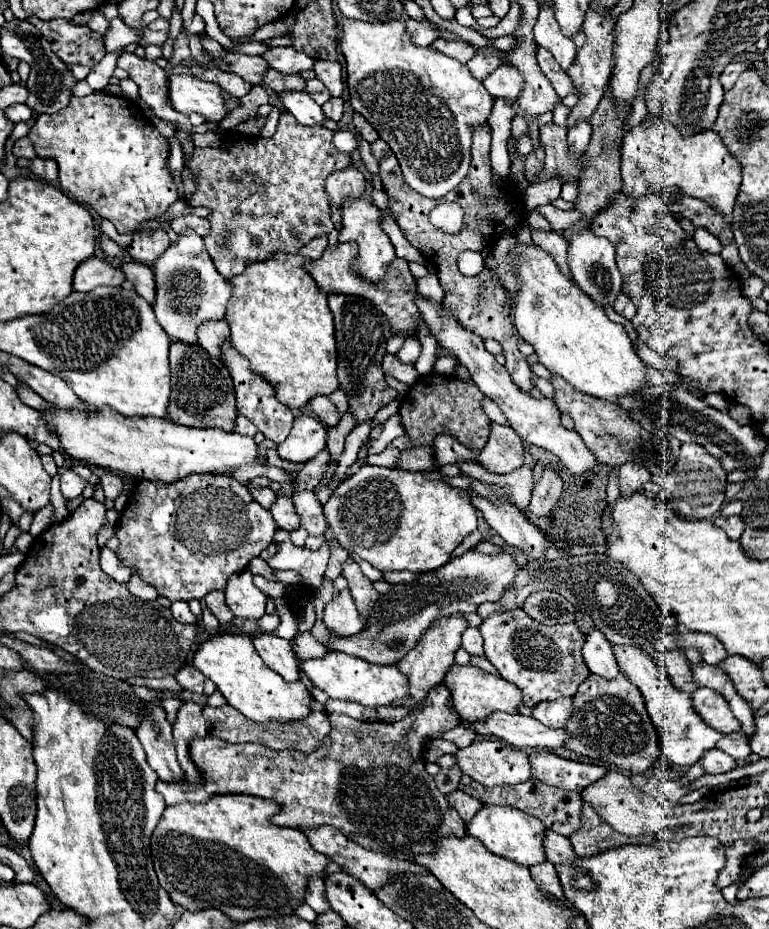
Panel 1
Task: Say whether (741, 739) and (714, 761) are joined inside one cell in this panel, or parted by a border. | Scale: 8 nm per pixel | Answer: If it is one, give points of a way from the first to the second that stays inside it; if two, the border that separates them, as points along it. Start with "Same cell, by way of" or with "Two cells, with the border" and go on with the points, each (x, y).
Two cells, with the border (716, 747), (720, 751), (726, 752), (729, 756), (735, 757), (736, 760)

